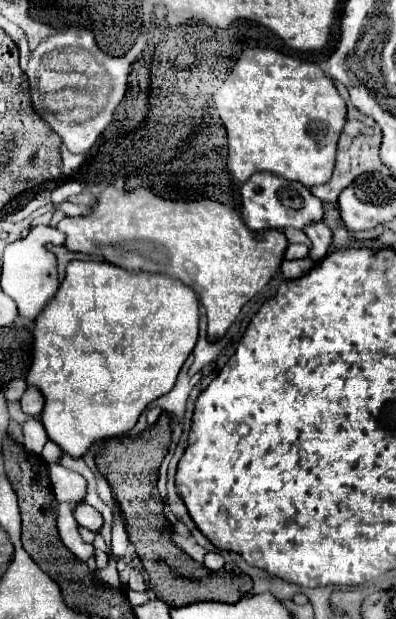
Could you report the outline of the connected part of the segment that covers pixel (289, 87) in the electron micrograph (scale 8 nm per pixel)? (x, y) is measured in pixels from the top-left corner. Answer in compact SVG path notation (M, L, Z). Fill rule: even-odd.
M248 48L214 94L214 104L226 126L227 166L234 179L244 183L256 172L272 172L276 176L296 180L306 188L330 180L336 160L336 144L346 124L346 102L338 94L332 78L328 78L318 64L268 48Z

